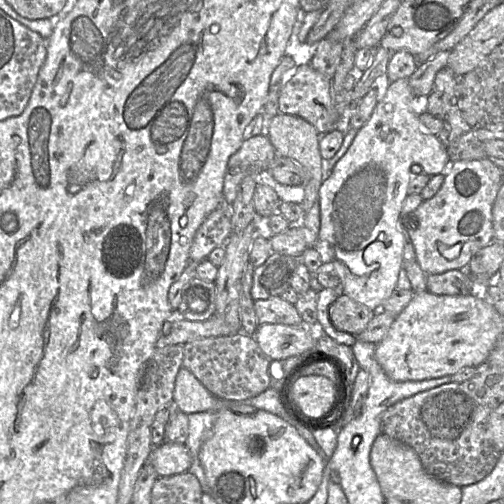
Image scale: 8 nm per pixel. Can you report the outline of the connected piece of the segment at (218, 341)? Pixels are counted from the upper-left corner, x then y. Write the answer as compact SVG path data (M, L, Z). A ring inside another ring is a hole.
M238 332L227 336L196 339L183 345L182 367L191 371L215 397L243 401L269 388L269 363L254 335Z

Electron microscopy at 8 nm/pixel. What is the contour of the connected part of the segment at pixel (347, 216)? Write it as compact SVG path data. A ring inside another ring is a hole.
M408 79L390 83L370 119L320 186L318 238L333 249L344 294L373 311L379 311L397 288L403 267L404 236L399 219L409 182L417 175L444 174L450 161L447 148L426 132L419 120L427 105L428 96L415 96Z

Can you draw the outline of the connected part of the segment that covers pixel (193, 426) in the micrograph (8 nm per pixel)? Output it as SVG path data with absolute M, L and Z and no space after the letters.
M197 412L188 414L189 434L185 442L192 458L192 463L188 472L194 474L199 480L202 491L206 489L206 479L203 468L199 461L199 451L201 445L207 438L215 421L213 412Z

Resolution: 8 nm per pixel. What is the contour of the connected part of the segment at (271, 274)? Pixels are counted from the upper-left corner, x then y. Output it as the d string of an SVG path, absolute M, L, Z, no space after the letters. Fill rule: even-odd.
M274 252L261 266L254 269L252 276L252 299L280 297L290 287L293 272L300 258Z

